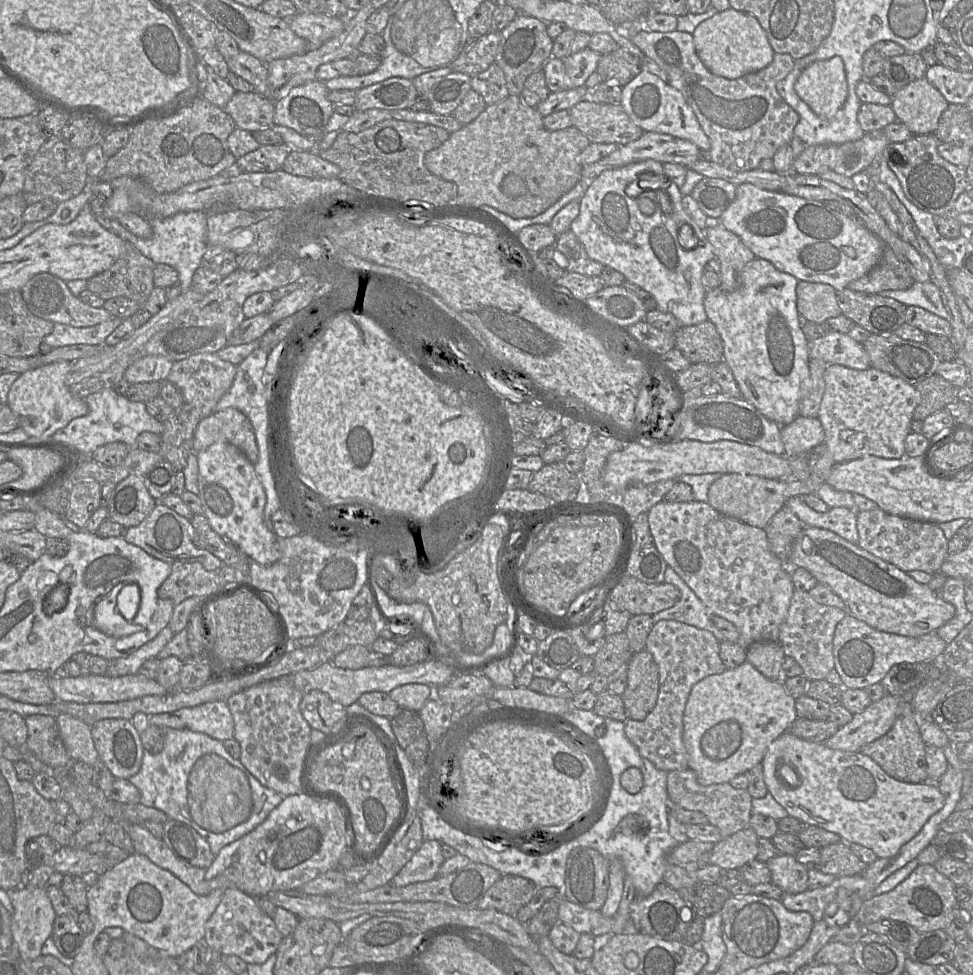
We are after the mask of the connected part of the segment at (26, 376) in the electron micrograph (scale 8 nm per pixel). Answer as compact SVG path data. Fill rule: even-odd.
M58 361L39 366L18 376L12 384L7 399L7 405L12 410L21 427L29 436L23 443L31 445L49 444L51 437L70 421L89 413L89 407L84 399L71 393L66 385L66 376L72 362Z

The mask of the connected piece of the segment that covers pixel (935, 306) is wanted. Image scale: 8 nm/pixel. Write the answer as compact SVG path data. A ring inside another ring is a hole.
M931 281L915 282L906 290L886 290L877 294L893 298L907 307L921 307L949 321L949 314L942 301L939 288Z

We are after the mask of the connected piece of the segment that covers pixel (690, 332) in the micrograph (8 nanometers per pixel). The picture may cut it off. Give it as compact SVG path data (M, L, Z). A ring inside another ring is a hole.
M709 319L696 325L681 326L674 335L675 347L691 364L715 365L723 361L723 342Z

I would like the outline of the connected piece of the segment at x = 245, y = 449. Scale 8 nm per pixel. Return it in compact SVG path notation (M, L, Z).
M235 408L216 411L200 420L191 444L193 452L216 442L228 442L242 451L251 463L258 459L258 446L250 420Z

